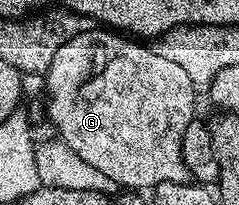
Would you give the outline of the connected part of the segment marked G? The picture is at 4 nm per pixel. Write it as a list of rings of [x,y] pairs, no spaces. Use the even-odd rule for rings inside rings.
[[[91,29],[72,37],[72,41],[68,41],[60,47],[56,57],[52,59],[52,65],[44,72],[46,95],[50,98],[50,123],[58,130],[57,138],[65,143],[67,149],[72,153],[76,153],[76,157],[80,157],[80,161],[92,165],[92,169],[100,169],[100,173],[104,173],[104,177],[108,177],[111,184],[118,186],[119,183],[119,188],[122,189],[153,189],[164,181],[191,182],[188,165],[184,165],[184,157],[180,153],[180,143],[184,141],[184,129],[196,118],[196,111],[194,111],[196,88],[194,83],[188,81],[188,73],[184,73],[184,68],[174,64],[173,61],[168,61],[168,57],[160,57],[160,53],[156,53],[153,46],[147,45],[145,47],[142,44],[145,42],[134,37],[127,37],[114,29],[102,30],[106,31]]]

